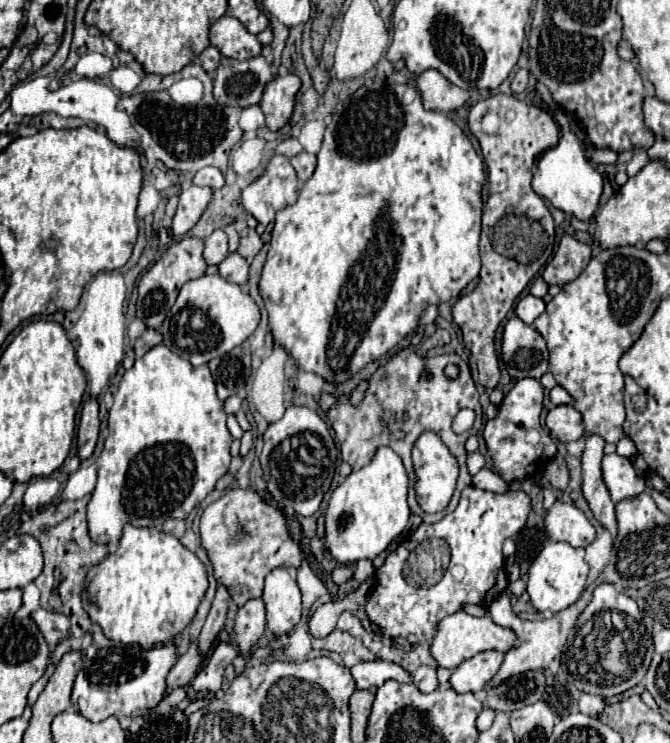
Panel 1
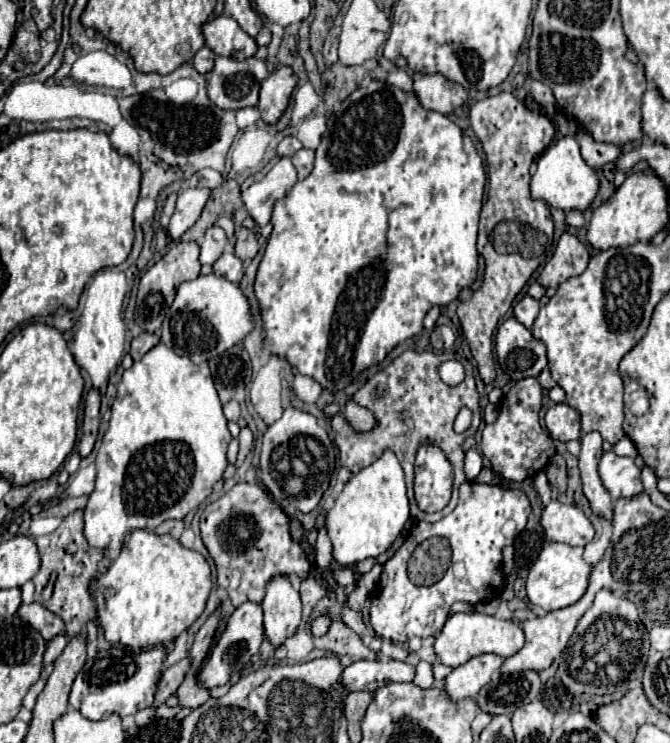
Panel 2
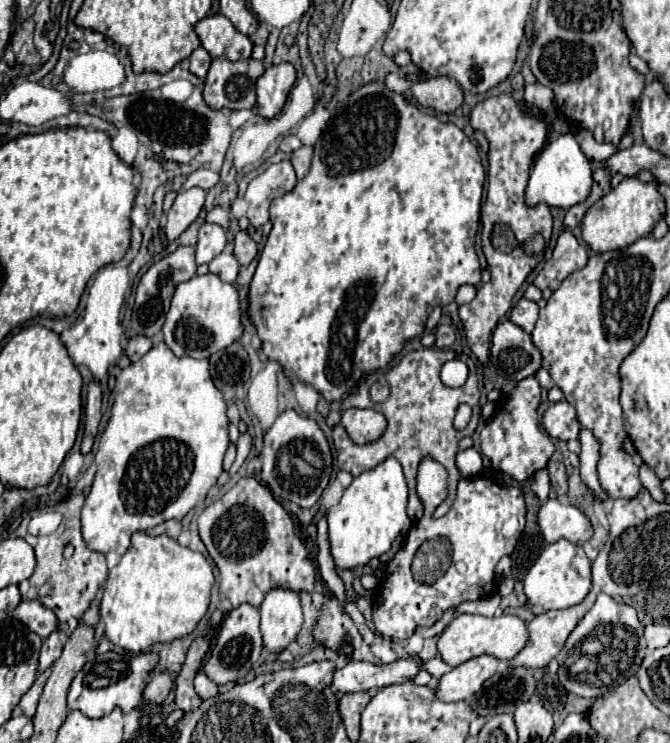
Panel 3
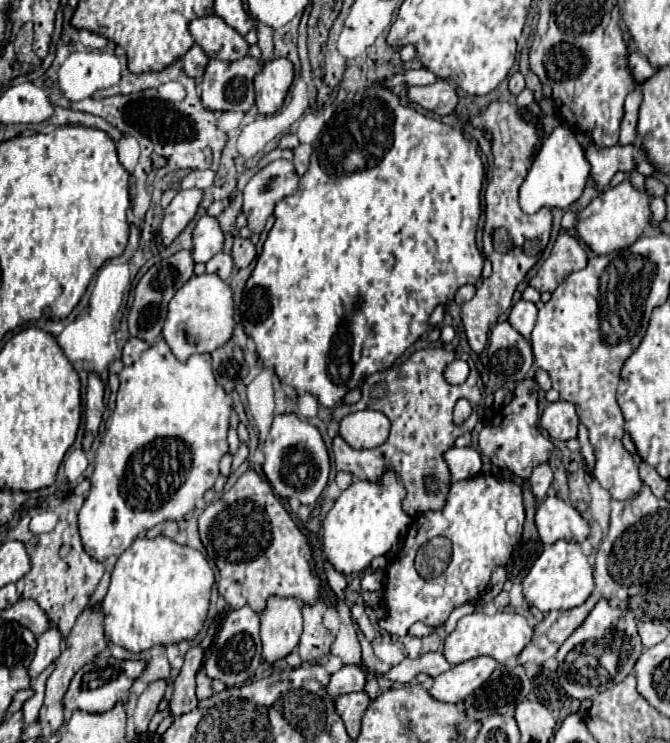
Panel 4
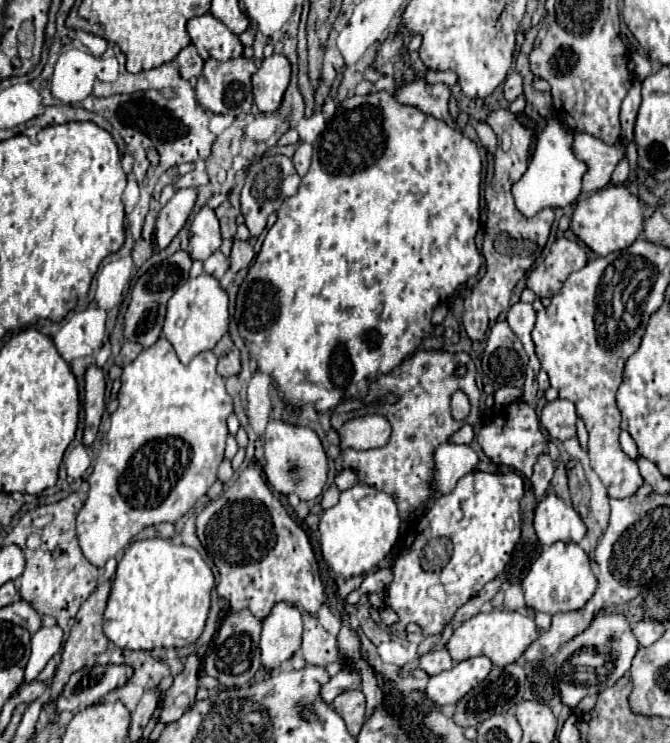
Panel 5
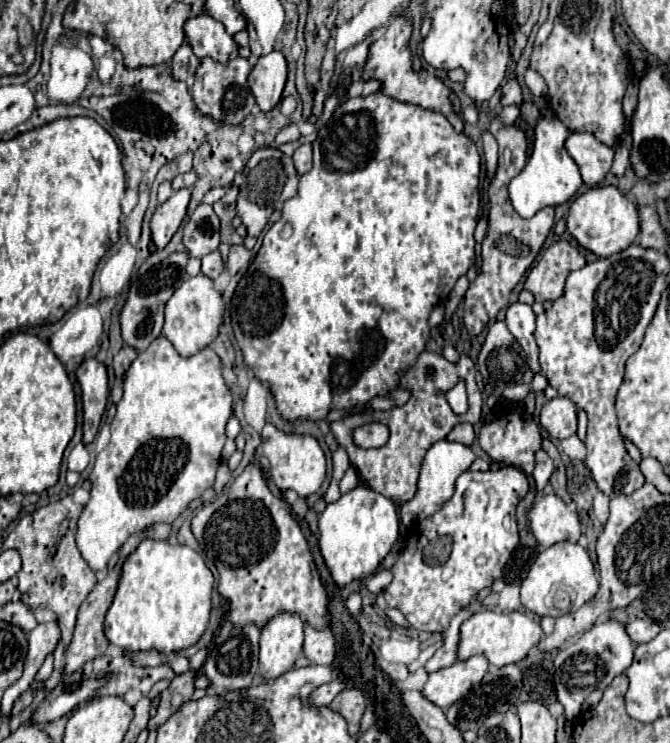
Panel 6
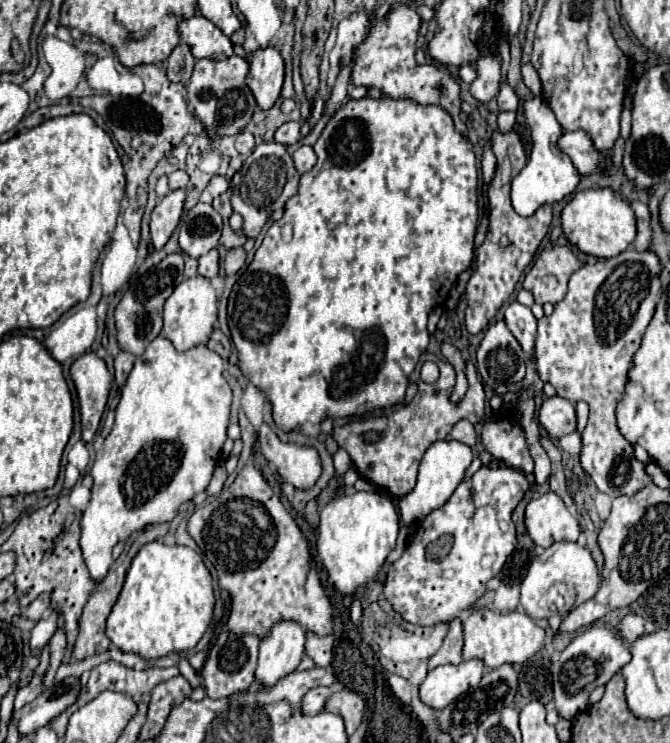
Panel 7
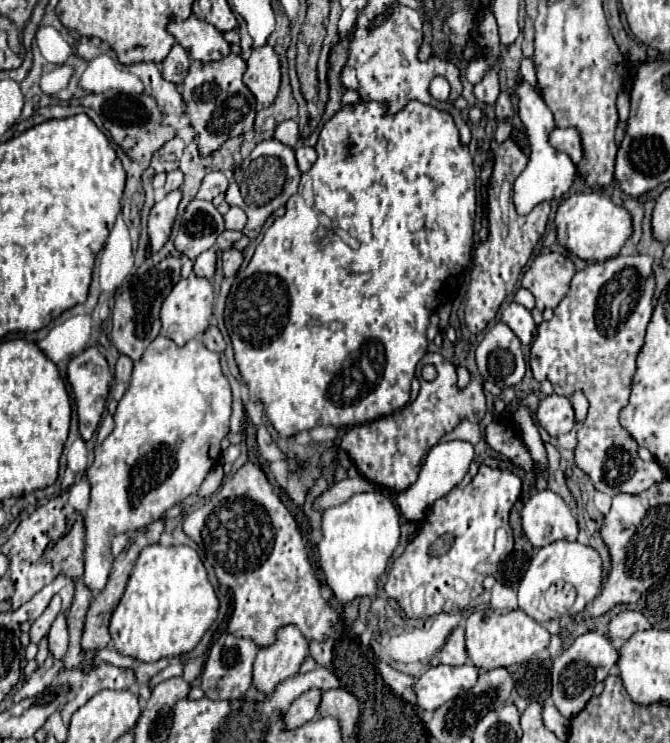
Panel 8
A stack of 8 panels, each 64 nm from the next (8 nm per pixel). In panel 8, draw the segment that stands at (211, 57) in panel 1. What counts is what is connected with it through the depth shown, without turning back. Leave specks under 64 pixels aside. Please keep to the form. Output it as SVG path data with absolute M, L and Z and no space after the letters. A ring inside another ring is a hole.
M174 44L172 50L168 52L168 56L162 62L162 76L168 82L182 84L182 80L188 72L188 66L190 66L188 54L184 52L184 48L180 48L180 44Z

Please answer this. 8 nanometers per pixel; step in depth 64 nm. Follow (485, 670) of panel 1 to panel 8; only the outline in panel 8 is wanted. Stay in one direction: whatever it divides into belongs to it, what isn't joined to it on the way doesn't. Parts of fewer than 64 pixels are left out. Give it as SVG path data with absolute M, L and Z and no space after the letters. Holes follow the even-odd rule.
M474 664L462 666L432 666L414 682L416 704L422 710L434 712L448 700L456 698L476 684L478 668Z

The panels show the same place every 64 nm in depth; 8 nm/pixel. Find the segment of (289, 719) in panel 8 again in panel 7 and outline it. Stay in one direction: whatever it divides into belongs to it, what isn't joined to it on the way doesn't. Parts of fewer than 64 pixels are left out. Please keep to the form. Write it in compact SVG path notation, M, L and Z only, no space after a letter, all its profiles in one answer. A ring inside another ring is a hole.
M320 686L320 688L312 688L312 690L308 690L306 696L302 698L300 712L302 712L304 716L314 716L314 714L322 712L324 702L328 700L330 694L332 694L332 690L326 688L326 686Z

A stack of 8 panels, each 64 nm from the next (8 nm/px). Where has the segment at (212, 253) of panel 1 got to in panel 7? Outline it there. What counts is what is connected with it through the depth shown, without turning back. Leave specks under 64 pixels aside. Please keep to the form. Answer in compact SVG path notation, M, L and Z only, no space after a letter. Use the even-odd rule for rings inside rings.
M198 202L180 222L178 246L190 258L200 258L208 250L216 248L222 234L220 214L204 202Z

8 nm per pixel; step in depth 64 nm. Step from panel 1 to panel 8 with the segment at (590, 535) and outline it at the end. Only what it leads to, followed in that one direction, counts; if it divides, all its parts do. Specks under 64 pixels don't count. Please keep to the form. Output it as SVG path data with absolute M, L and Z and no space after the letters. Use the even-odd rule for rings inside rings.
M552 490L536 492L520 510L522 530L534 548L556 540L576 540L578 522L566 502Z

